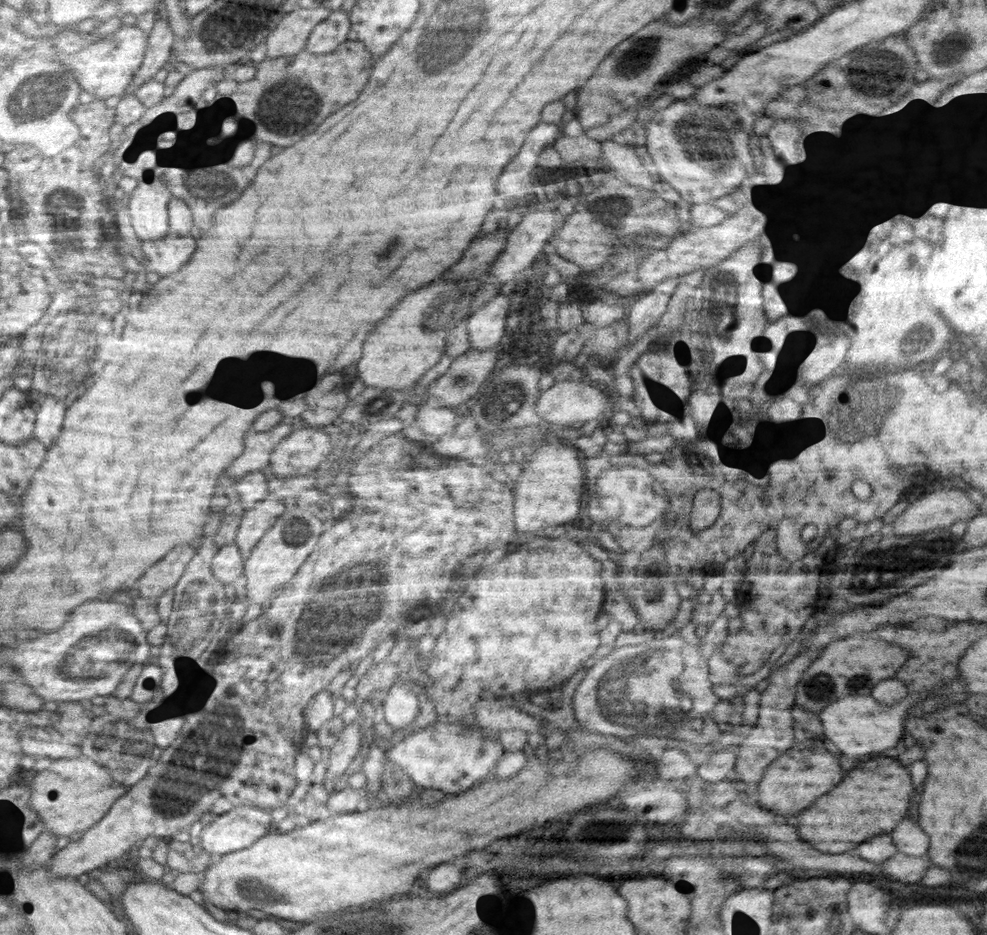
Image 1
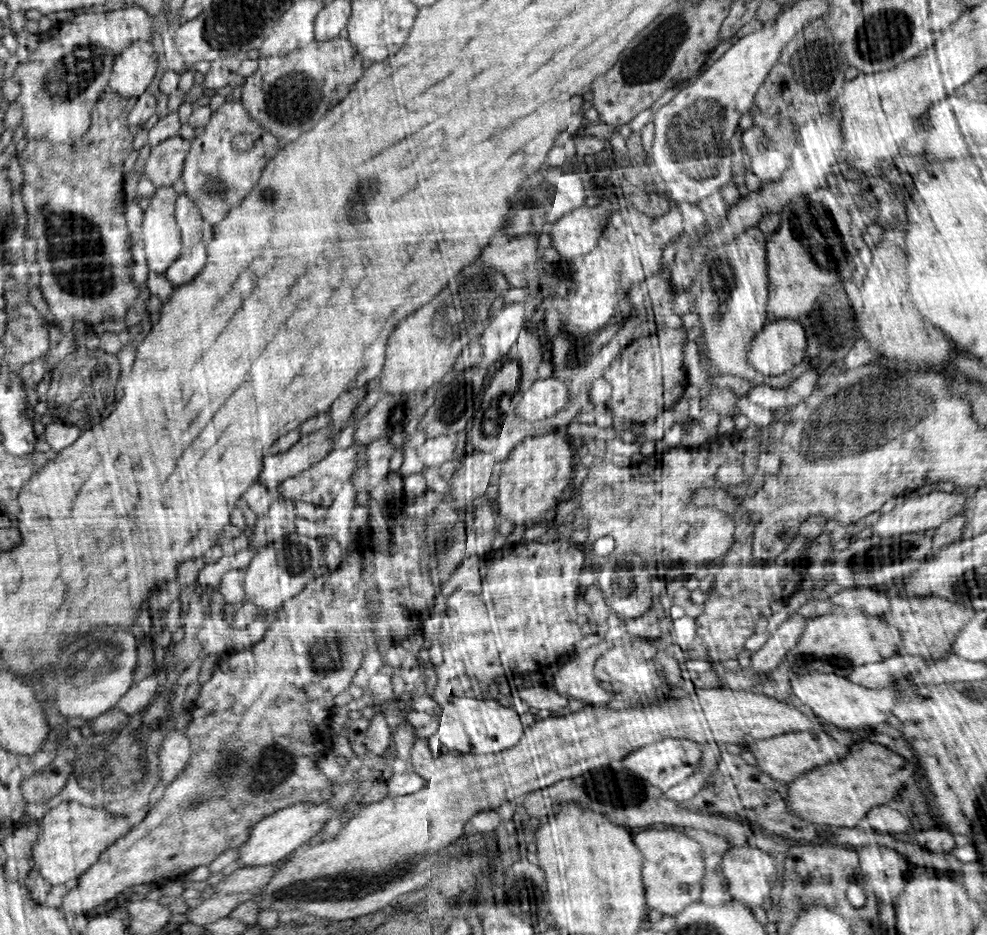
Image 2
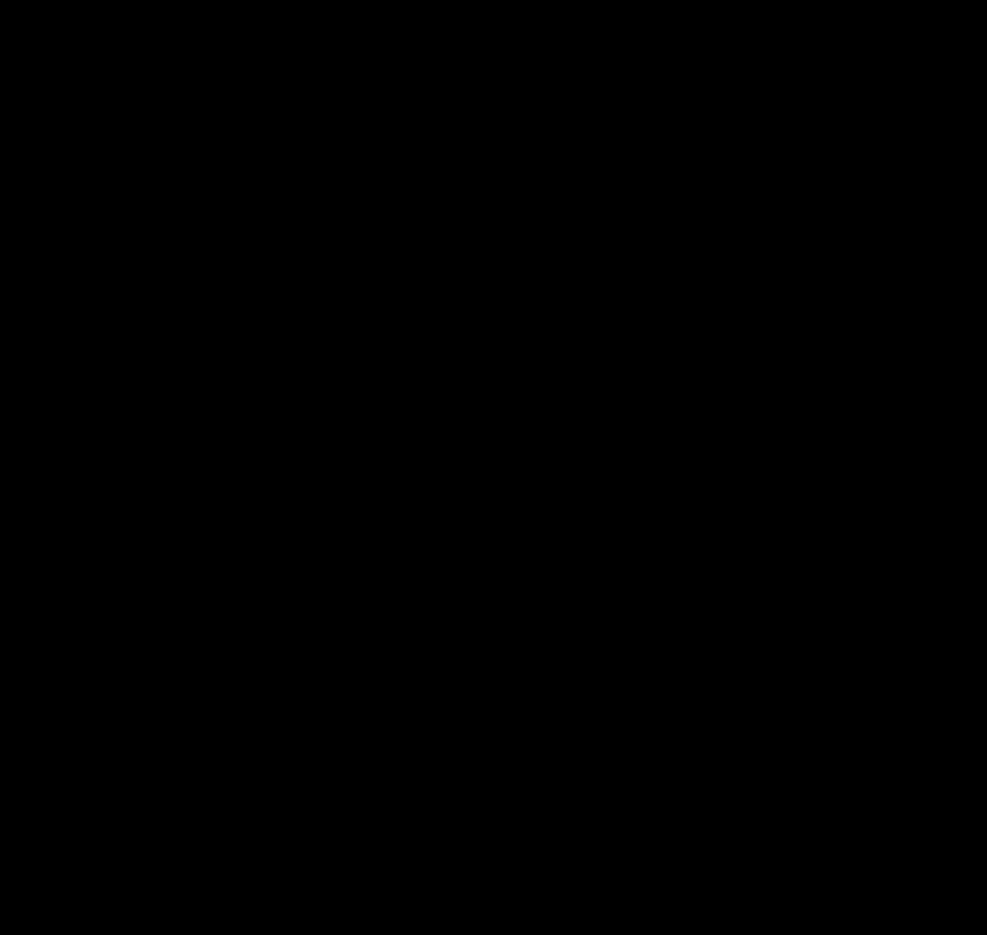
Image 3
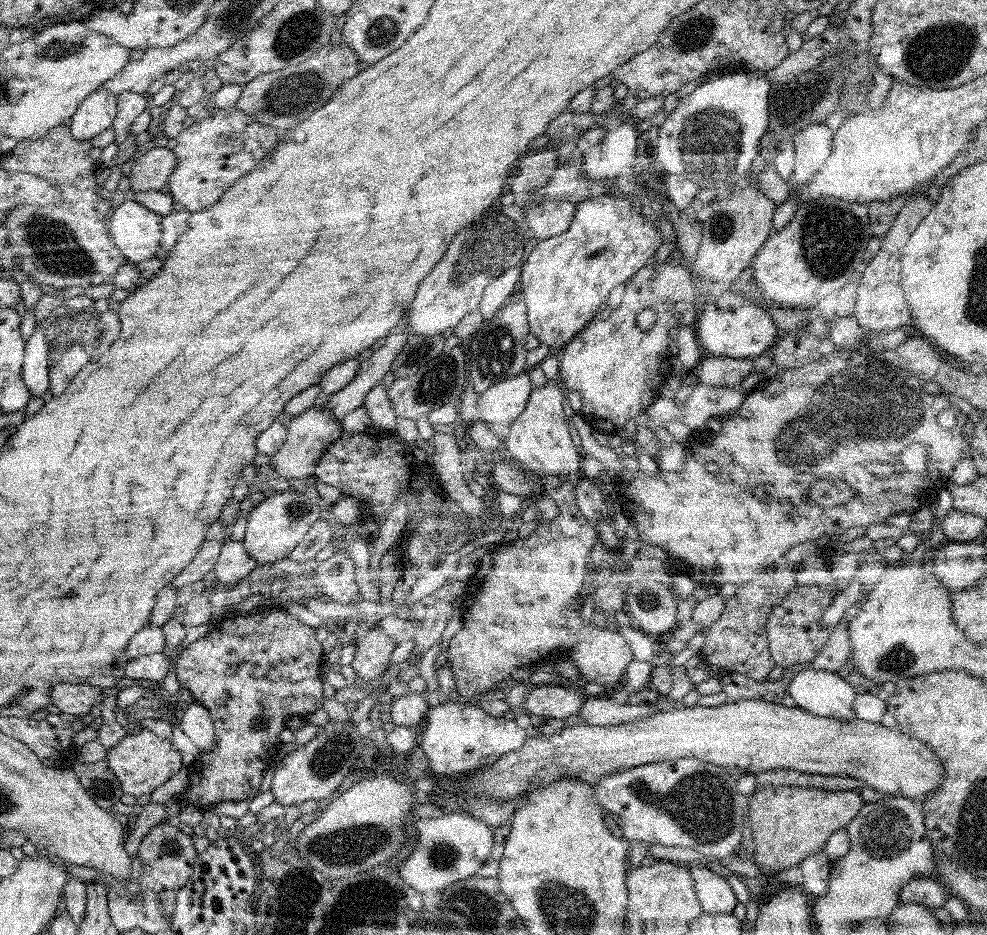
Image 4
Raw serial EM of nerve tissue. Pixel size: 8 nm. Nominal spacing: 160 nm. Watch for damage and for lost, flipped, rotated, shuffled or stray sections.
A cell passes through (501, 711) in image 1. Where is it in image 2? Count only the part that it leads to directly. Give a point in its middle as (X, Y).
(541, 699)

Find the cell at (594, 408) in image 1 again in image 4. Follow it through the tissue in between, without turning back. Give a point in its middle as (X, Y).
(501, 404)

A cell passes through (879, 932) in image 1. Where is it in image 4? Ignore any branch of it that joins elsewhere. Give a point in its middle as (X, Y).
(816, 867)

